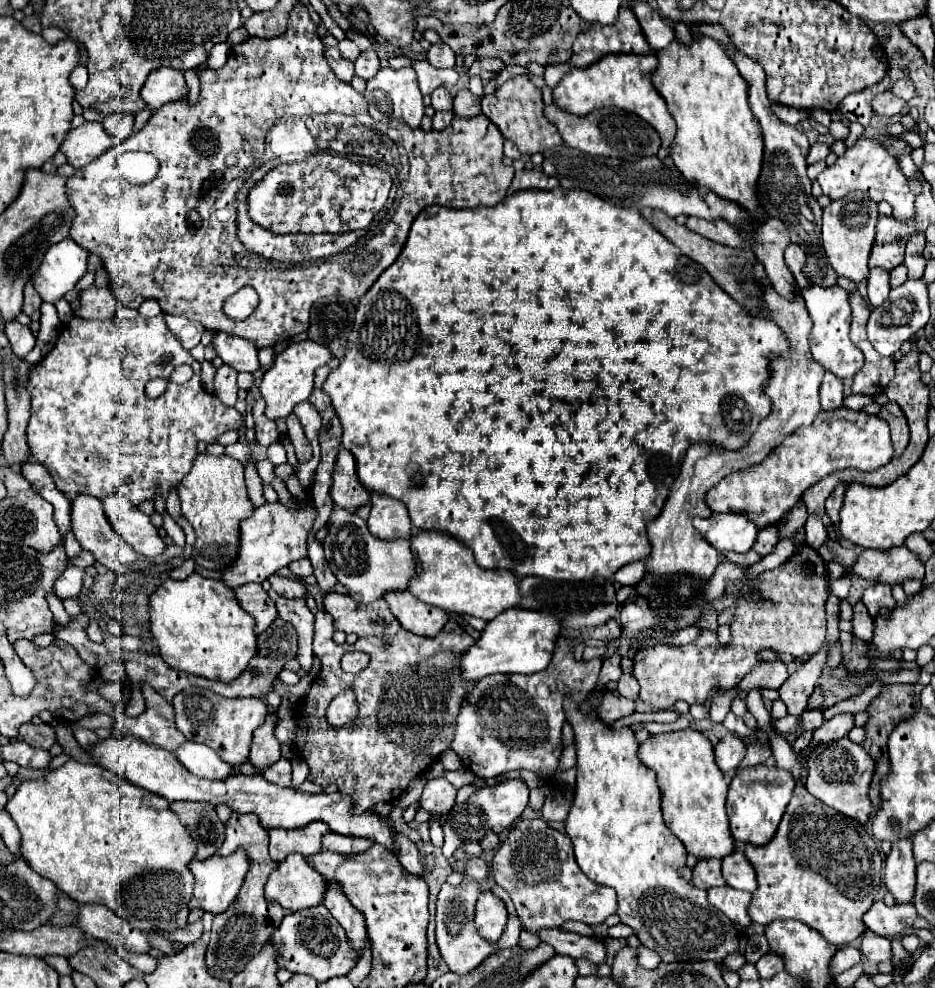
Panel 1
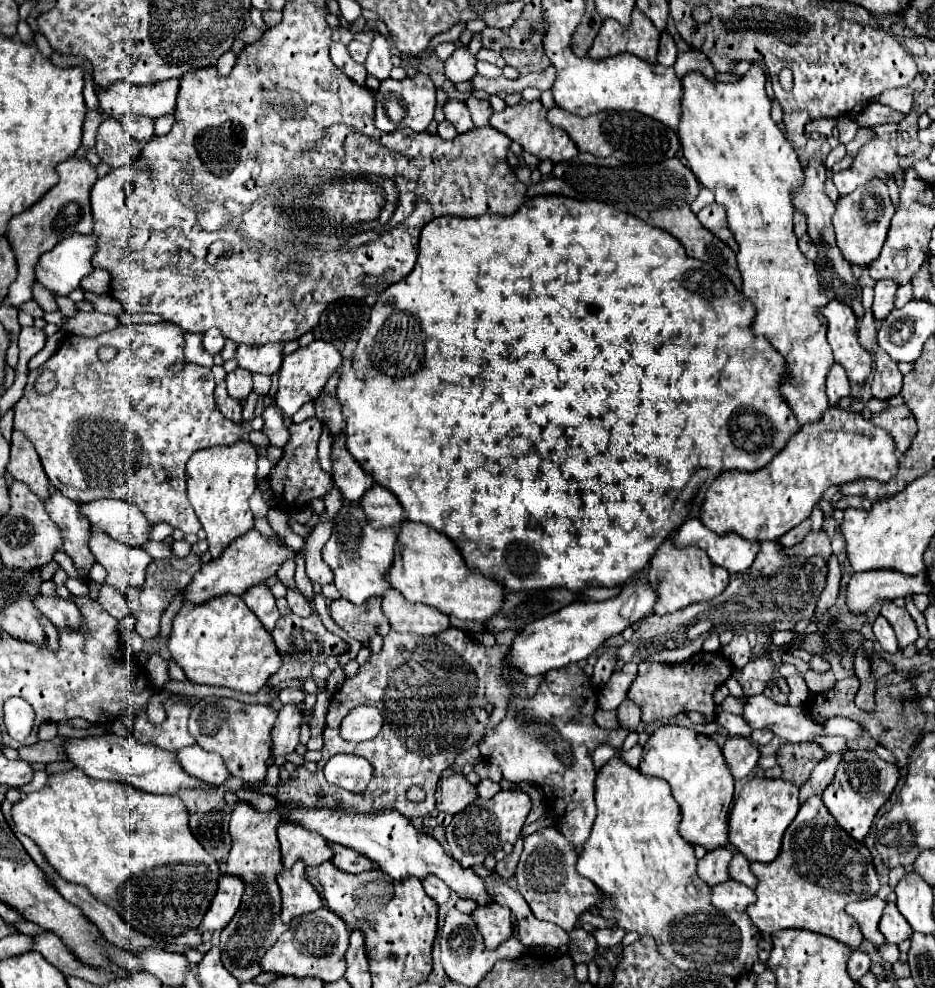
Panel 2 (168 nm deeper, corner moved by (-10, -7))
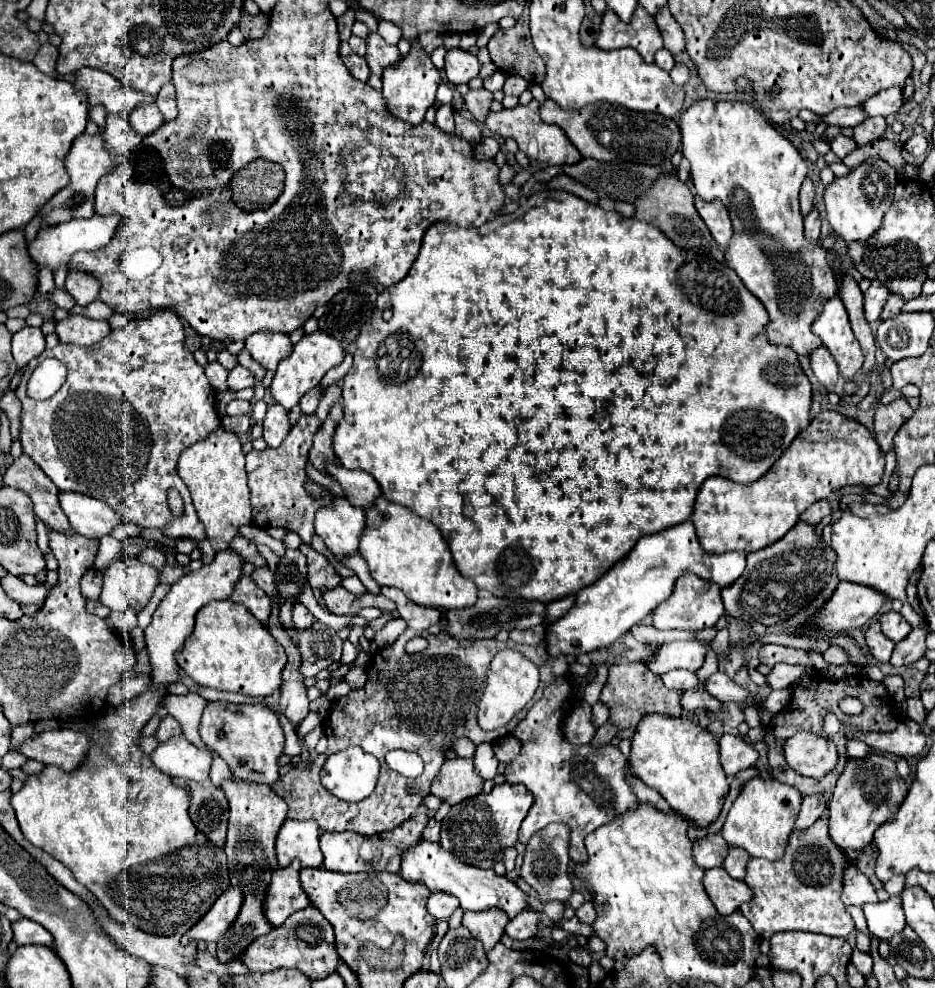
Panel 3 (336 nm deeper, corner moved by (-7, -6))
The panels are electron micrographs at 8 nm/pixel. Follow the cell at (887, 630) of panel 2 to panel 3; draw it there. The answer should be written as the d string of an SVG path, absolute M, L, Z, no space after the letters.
M873 622L867 628L865 642L867 642L867 646L869 646L869 650L871 650L871 654L875 656L877 662L889 662L889 658L893 654L893 648L895 648L895 642L887 640L887 636L883 636L883 632L879 628L879 622Z

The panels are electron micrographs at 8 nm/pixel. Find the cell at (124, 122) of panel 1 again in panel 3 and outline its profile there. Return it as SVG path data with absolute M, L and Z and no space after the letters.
M143 104L141 108L135 108L129 116L131 126L135 132L139 132L141 136L147 136L151 132L155 132L161 124L163 124L163 116L157 110L155 104Z

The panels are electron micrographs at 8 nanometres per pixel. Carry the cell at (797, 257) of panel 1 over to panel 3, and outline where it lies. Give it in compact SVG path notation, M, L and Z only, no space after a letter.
M813 210L813 212L805 218L805 236L807 236L807 240L817 242L817 240L819 240L819 228L821 228L821 220L819 220L817 210Z

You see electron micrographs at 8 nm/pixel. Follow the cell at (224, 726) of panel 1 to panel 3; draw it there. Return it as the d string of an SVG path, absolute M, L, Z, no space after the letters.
M225 700L207 702L199 724L199 736L209 750L213 750L219 758L227 762L235 778L245 782L261 782L261 784L275 784L279 780L277 758L283 752L285 738L279 718L269 706L231 704Z

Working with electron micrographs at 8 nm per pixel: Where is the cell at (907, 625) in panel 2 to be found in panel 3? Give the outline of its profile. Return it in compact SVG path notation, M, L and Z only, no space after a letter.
M895 610L881 614L881 616L879 616L879 622L881 622L883 634L885 634L887 638L895 640L895 642L901 642L901 640L911 632L911 628L913 628L913 626L911 626L899 612L895 612Z

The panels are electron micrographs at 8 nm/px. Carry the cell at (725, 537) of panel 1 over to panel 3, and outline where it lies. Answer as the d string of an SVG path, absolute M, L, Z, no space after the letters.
M691 520L671 526L663 532L643 536L627 560L621 560L611 568L603 578L599 578L593 586L583 588L575 596L573 608L553 620L547 622L545 644L549 656L581 656L593 650L609 648L617 638L629 632L631 626L639 624L647 614L651 614L661 602L665 602L671 592L675 580L681 572L689 570L709 582L719 584L721 588L733 584L745 570L745 552L727 552L727 554L707 554L697 542L697 532Z

